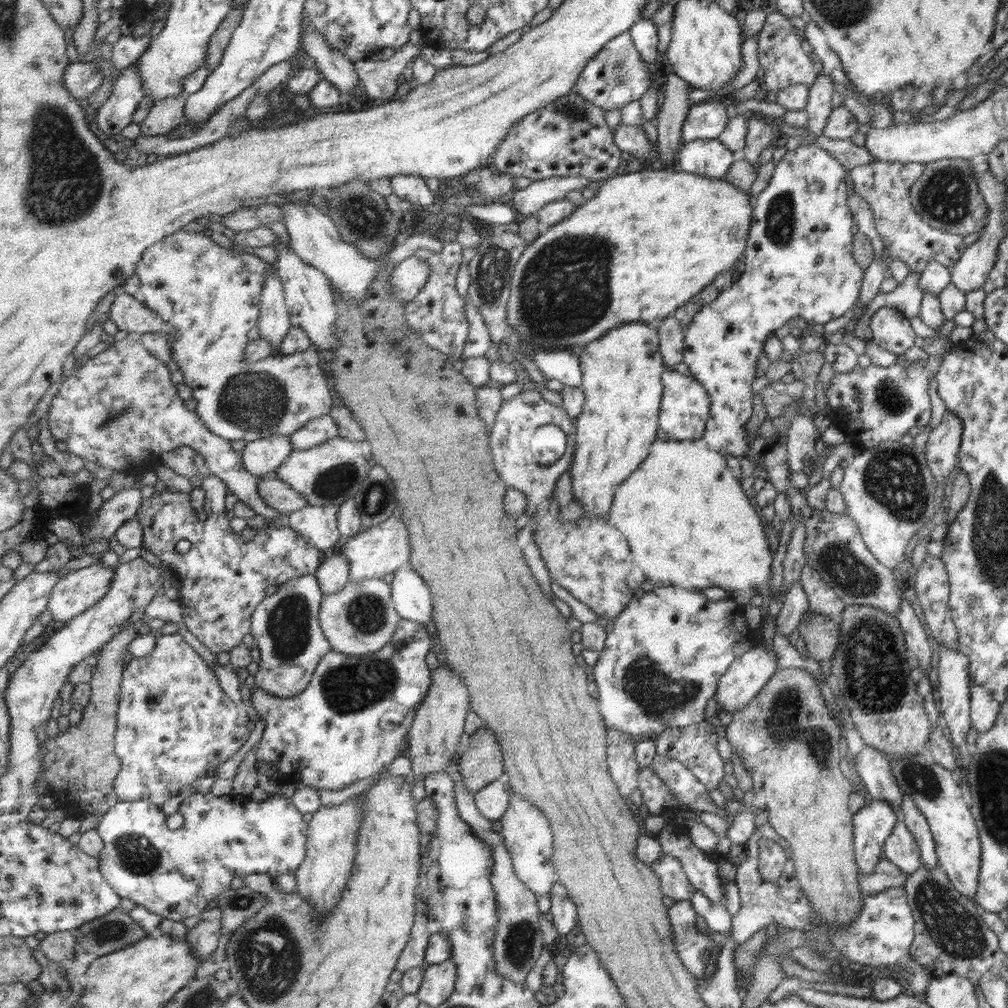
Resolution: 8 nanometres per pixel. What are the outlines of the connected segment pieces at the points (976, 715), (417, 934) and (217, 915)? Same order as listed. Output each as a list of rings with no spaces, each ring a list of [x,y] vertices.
[[[970,682],[969,686],[969,718],[971,726],[977,733],[986,731],[995,720],[999,703],[991,697],[986,688]]]
[[[421,912],[416,916],[416,922],[412,928],[412,937],[408,945],[404,948],[404,952],[398,960],[396,970],[405,973],[408,970],[417,968],[426,962],[426,953],[432,933],[427,928],[427,922],[430,918]]]
[[[216,906],[209,911],[203,911],[197,925],[187,931],[185,938],[194,948],[201,962],[217,950],[219,938],[223,935],[222,928],[222,912]]]

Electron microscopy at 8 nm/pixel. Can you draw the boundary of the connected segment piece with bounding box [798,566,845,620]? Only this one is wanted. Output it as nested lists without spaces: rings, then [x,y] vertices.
[[[805,566],[801,570],[798,580],[805,597],[807,597],[809,611],[821,614],[831,620],[839,618],[845,604],[837,598],[835,592],[829,586],[817,577],[812,569]]]

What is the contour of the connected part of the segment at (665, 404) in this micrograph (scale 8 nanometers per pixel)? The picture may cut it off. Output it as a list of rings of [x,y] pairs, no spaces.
[[[667,366],[662,376],[665,390],[661,401],[660,429],[666,432],[670,439],[697,440],[702,438],[705,421],[711,416],[711,399],[704,386],[701,386],[693,377],[685,376]]]

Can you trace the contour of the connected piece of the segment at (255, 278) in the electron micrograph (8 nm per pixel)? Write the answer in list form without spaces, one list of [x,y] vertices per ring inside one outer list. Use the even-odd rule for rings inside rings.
[[[203,228],[194,232],[179,231],[171,236],[168,236],[164,241],[154,244],[149,247],[144,254],[144,258],[141,259],[139,265],[137,265],[136,274],[140,279],[140,287],[138,295],[143,299],[151,310],[154,310],[164,322],[170,322],[172,326],[176,326],[176,331],[170,334],[170,343],[173,347],[173,358],[180,366],[180,370],[184,376],[183,382],[193,389],[193,397],[196,400],[196,413],[203,419],[205,426],[209,430],[224,438],[225,440],[245,440],[247,443],[259,440],[260,438],[271,438],[276,434],[284,434],[290,436],[296,433],[297,430],[303,428],[309,424],[314,418],[321,418],[326,414],[330,414],[333,408],[333,398],[331,398],[331,390],[329,390],[329,384],[323,374],[321,366],[325,362],[324,356],[315,348],[311,348],[306,352],[296,354],[281,354],[281,356],[267,356],[258,360],[257,362],[247,363],[245,357],[245,350],[250,343],[249,332],[253,328],[257,327],[260,321],[260,307],[261,293],[264,289],[264,282],[269,275],[278,274],[278,266],[275,263],[268,264],[265,260],[254,256],[248,249],[233,250],[225,248],[225,246],[219,246],[213,238],[203,235]]]

